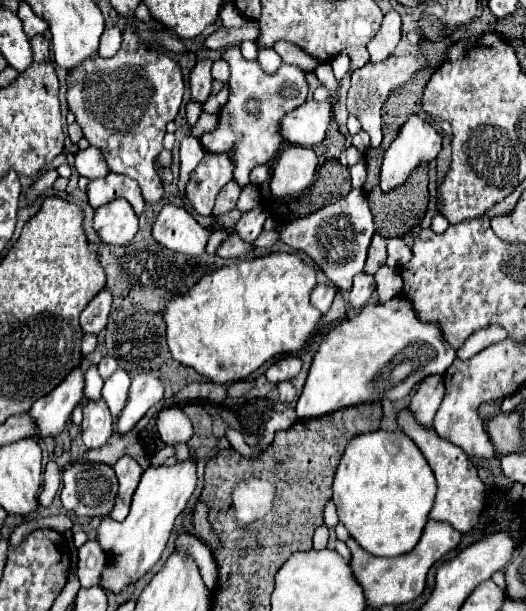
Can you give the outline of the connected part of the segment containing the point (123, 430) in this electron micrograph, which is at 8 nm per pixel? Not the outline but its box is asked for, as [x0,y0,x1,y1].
[113,374,163,436]

